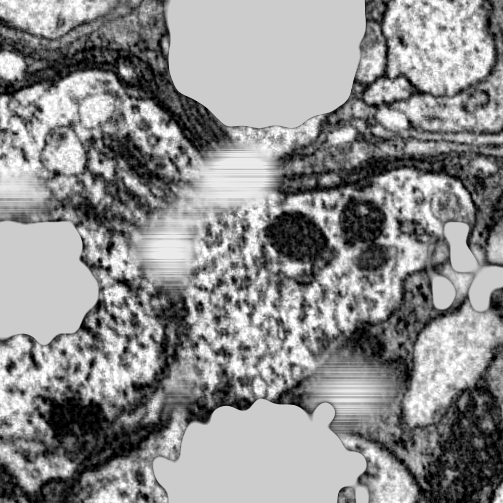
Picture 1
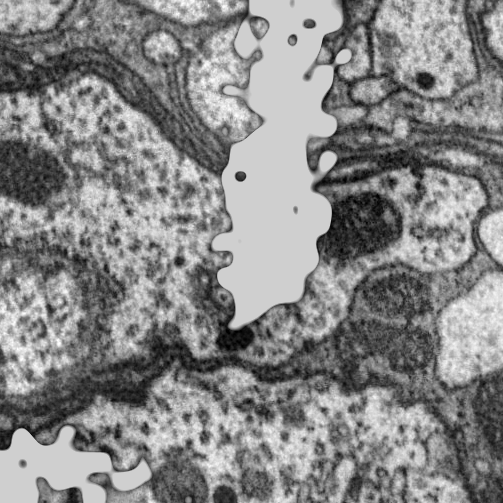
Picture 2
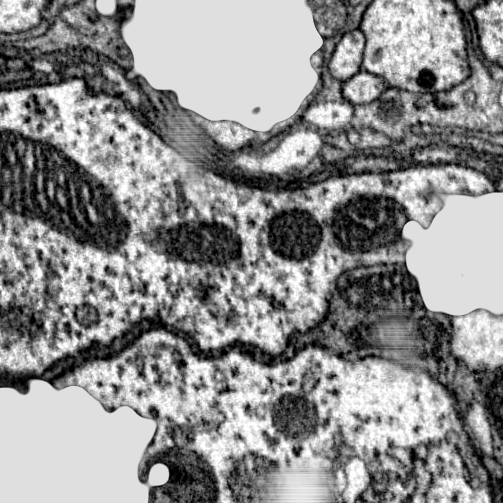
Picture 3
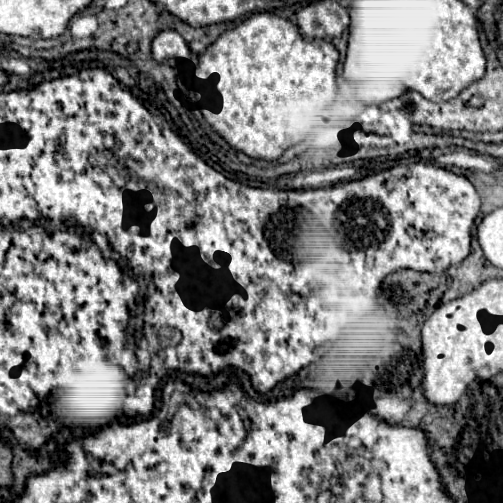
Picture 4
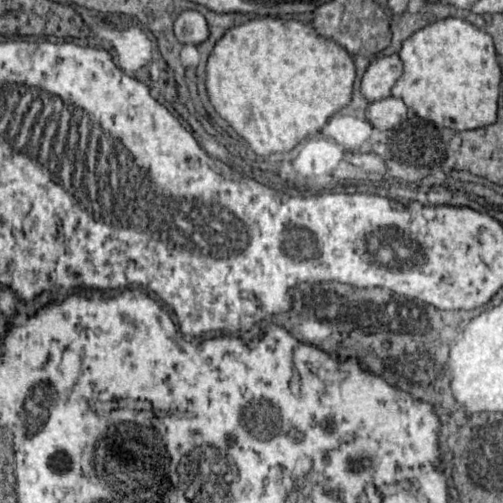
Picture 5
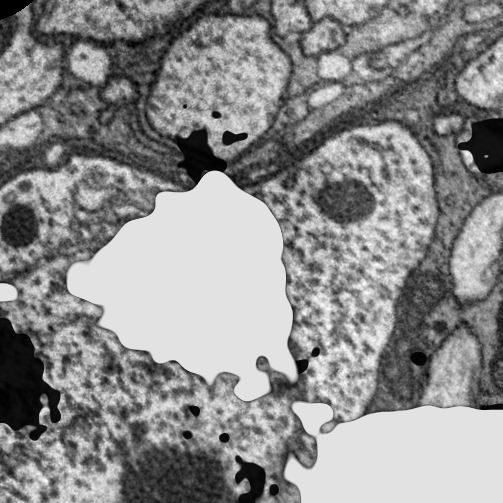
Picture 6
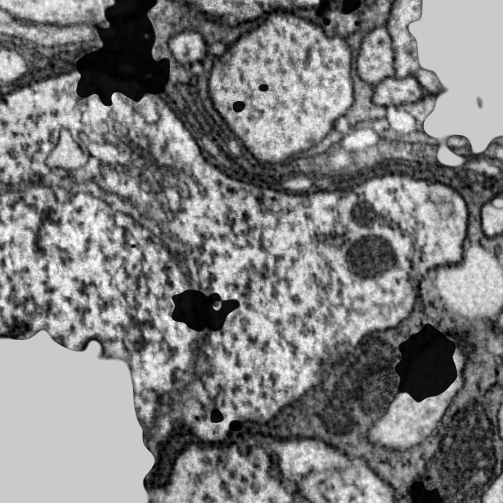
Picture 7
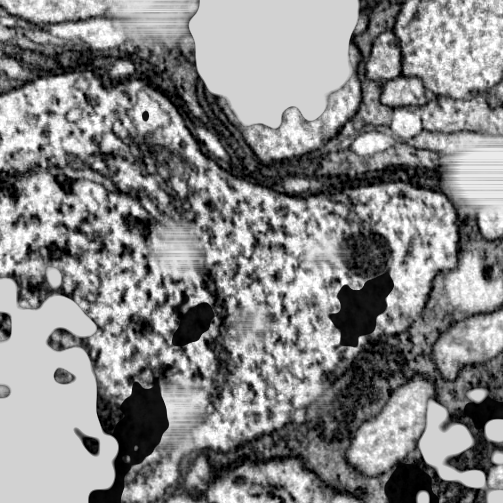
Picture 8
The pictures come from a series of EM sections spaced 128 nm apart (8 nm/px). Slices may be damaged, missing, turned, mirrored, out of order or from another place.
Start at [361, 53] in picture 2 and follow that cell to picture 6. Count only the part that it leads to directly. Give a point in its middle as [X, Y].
[290, 13]

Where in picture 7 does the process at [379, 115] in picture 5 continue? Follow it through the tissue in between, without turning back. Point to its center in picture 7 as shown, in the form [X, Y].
[392, 92]

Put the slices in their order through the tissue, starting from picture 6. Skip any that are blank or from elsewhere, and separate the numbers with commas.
6, 8, 7, 1, 4, 2, 3, 5

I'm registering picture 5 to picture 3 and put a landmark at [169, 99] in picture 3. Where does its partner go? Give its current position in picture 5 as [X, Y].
[203, 85]

